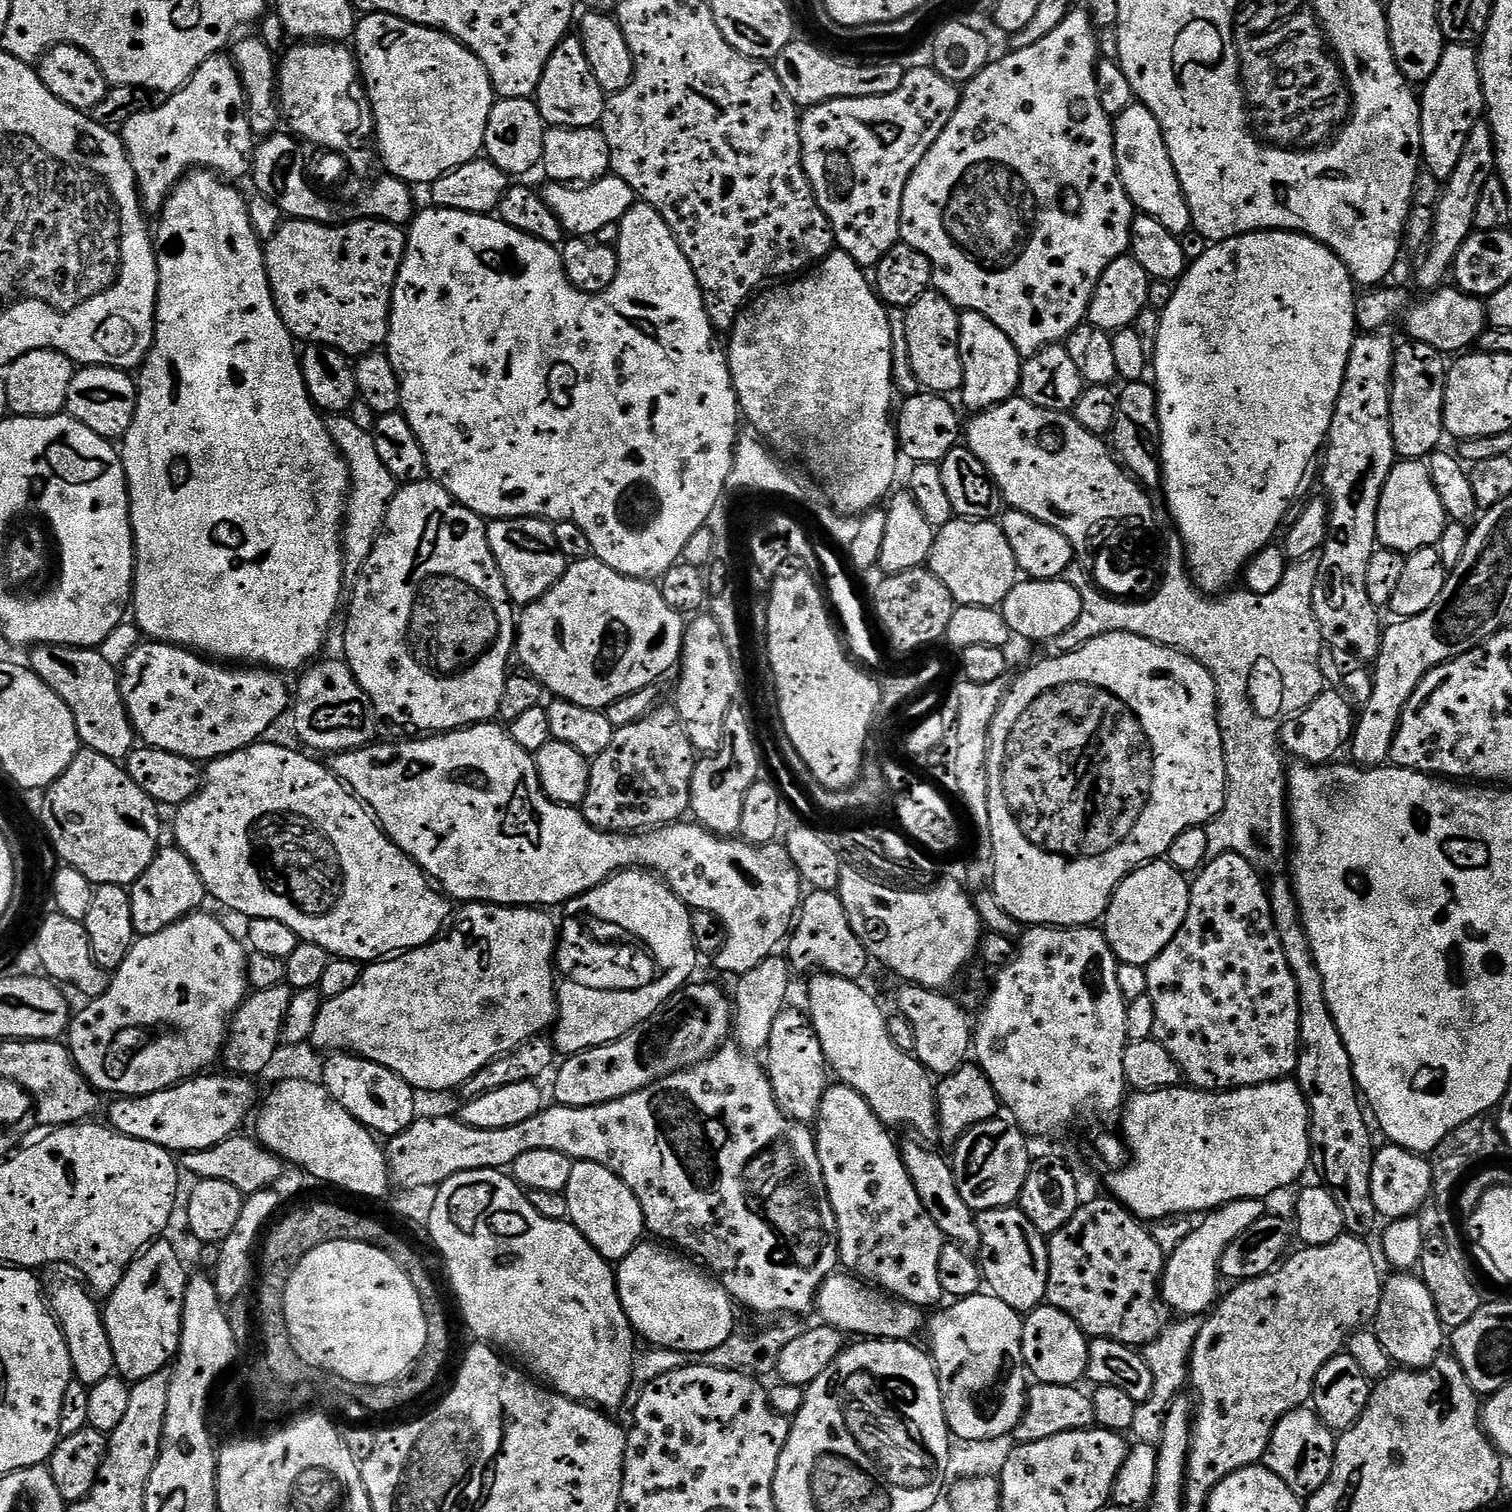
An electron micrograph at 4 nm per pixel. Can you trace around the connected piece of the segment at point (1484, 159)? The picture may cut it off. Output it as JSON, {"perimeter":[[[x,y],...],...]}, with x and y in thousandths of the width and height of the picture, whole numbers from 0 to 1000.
{"perimeter":[[[979,78],[977,79],[975,86],[972,86],[970,97],[967,97],[967,104],[964,104],[962,115],[959,115],[959,118],[954,120],[952,125],[951,132],[948,136],[950,144],[947,146],[947,165],[937,180],[938,190],[949,192],[957,186],[955,185],[958,185],[967,160],[970,160],[970,157],[975,153],[975,139],[978,139],[978,130],[980,129],[980,123],[983,123],[983,120],[985,120],[985,118],[989,116],[990,112],[988,89],[983,79]]]}

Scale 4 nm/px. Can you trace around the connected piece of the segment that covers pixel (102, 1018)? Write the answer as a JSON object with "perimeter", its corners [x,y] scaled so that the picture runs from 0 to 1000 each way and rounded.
{"perimeter":[[[130,602],[126,606],[122,606],[118,610],[110,612],[110,615],[104,615],[104,618],[93,619],[88,624],[86,631],[81,636],[79,640],[73,644],[71,649],[70,657],[59,661],[58,664],[53,670],[47,673],[44,683],[44,692],[48,697],[48,702],[56,711],[56,714],[63,720],[64,723],[77,722],[77,726],[87,726],[89,725],[96,725],[106,722],[119,716],[122,713],[126,713],[130,710],[134,710],[140,703],[146,700],[148,695],[148,688],[151,687],[151,681],[153,677],[153,673],[159,665],[161,663],[165,656],[164,650],[164,636],[163,634],[163,627],[156,622],[156,619],[146,608],[142,608],[140,606],[137,606],[135,602]]]}

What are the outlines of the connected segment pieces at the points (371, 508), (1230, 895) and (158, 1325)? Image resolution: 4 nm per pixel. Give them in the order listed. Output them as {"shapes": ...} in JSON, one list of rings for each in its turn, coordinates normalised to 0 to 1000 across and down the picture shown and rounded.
{"shapes":[[[[220,274],[216,276],[216,280],[218,290],[221,290],[224,298],[230,305],[231,325],[229,334],[229,346],[226,350],[226,359],[228,374],[231,376],[237,377],[241,375],[242,369],[246,365],[249,353],[254,347],[254,341],[263,321],[258,311],[255,311],[253,303],[250,303],[246,287],[239,284],[237,282],[234,282],[232,274]]],[[[816,564],[808,565],[807,567],[799,570],[790,577],[786,589],[786,601],[784,607],[776,618],[776,620],[758,638],[759,642],[759,659],[763,663],[765,681],[763,687],[779,702],[782,714],[789,720],[798,722],[812,722],[815,720],[831,720],[833,717],[841,717],[844,714],[854,712],[859,702],[859,661],[858,652],[856,644],[853,644],[853,638],[851,637],[851,631],[848,631],[848,623],[845,623],[845,615],[843,615],[841,598],[839,596],[839,588],[833,583],[831,577],[831,572],[829,569]]],[[[106,819],[99,823],[88,833],[87,837],[83,840],[81,848],[78,848],[78,851],[71,858],[71,863],[70,862],[68,863],[67,870],[75,893],[76,907],[81,912],[85,914],[96,913],[103,907],[109,907],[116,900],[116,895],[119,894],[120,866],[125,843],[126,841],[121,839],[120,835],[118,835],[118,832],[116,831],[114,825]]]]}

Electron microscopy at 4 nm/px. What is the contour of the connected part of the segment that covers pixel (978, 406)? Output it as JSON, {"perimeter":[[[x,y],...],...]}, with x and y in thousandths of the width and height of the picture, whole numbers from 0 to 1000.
{"perimeter":[[[635,206],[635,236],[638,245],[636,263],[641,273],[651,272],[653,270],[657,270],[658,267],[673,261],[676,236],[668,224],[665,224],[665,221],[663,221],[663,218],[660,218],[655,210],[646,206]]]}

